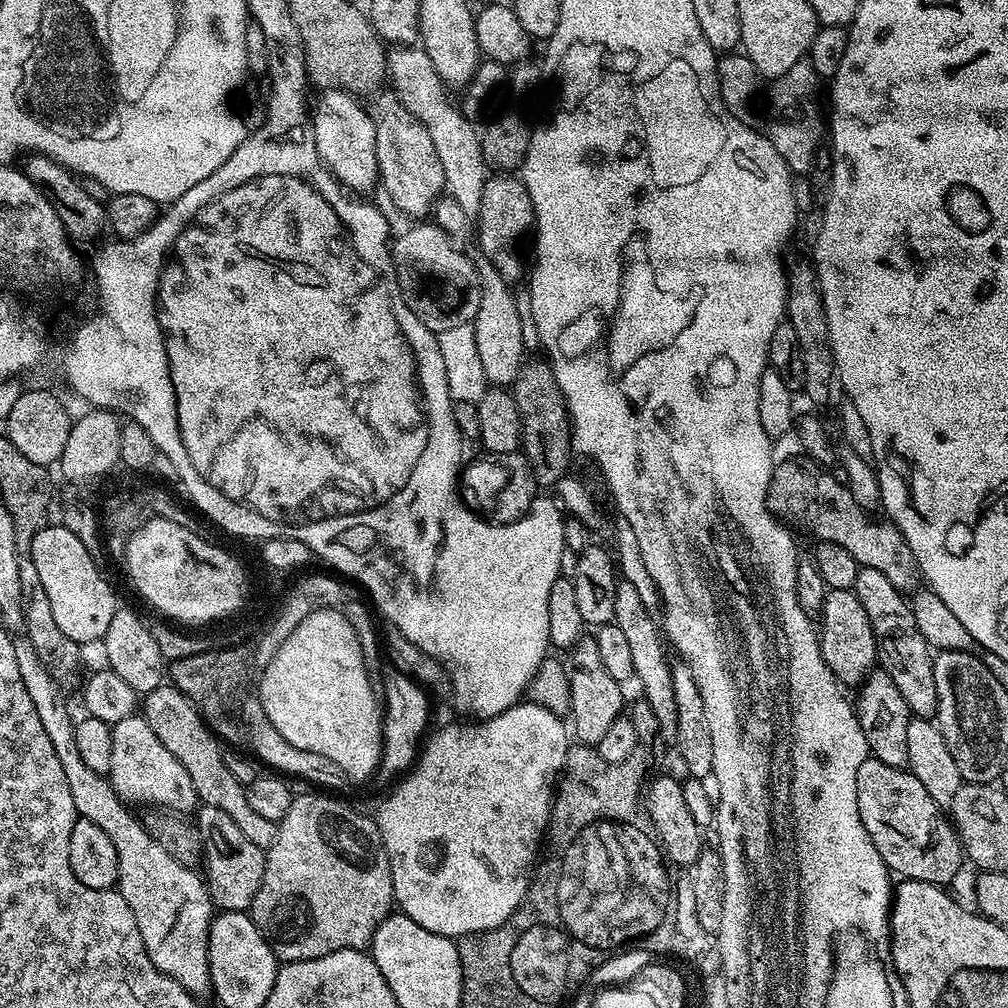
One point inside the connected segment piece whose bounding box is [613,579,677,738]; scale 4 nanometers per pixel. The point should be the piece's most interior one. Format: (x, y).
(642, 633)

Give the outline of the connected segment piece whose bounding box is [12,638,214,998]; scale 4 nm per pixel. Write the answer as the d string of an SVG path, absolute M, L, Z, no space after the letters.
M19 638L13 639L12 645L14 646L14 658L18 658L18 674L22 674L22 686L26 686L26 694L30 694L30 702L34 702L34 710L38 710L38 718L42 722L42 730L46 730L46 734L50 738L50 746L54 746L54 754L58 754L58 762L62 762L62 771L66 773L66 783L70 786L70 798L74 798L77 817L81 820L94 822L94 826L98 826L98 830L105 832L106 838L110 838L110 842L114 842L114 850L118 854L118 878L116 879L118 890L122 894L122 898L126 898L126 906L130 906L130 910L134 910L134 922L138 922L138 934L142 934L142 942L146 946L146 954L150 954L150 962L154 962L154 966L158 966L158 970L162 970L162 974L174 978L174 982L178 982L188 992L191 992L193 996L197 998L203 997L203 992L207 993L212 986L210 962L208 961L208 931L212 925L212 917L214 915L214 905L208 893L205 877L196 868L187 868L182 866L182 862L170 858L170 854L166 854L166 850L162 846L158 846L158 842L154 842L154 838L150 838L150 834L144 829L141 817L139 815L132 816L133 809L121 800L120 795L114 790L112 781L107 776L94 774L94 770L90 770L90 766L86 766L86 762L82 762L82 757L78 755L78 745L74 742L74 730L76 729L74 716L68 713L67 706L60 701L60 696L56 693L57 685L52 677L49 676L48 671L45 670L44 665L41 664L34 646L26 638L20 638L20 640Z

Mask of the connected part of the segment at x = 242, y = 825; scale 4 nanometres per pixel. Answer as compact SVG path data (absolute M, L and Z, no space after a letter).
M165 682L143 693L142 715L162 746L166 746L166 750L170 750L170 754L182 762L186 774L190 774L190 782L194 782L196 798L201 805L209 804L226 813L238 825L238 830L242 830L242 834L254 842L254 846L266 850L276 841L278 825L270 822L270 818L261 818L257 812L250 810L250 802L246 802L244 793L245 785L240 784L230 770L226 770L225 749L216 733L208 727L197 701L182 694L182 690L170 682Z

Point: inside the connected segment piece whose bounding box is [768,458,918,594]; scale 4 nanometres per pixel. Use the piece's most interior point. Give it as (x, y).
(802, 493)

